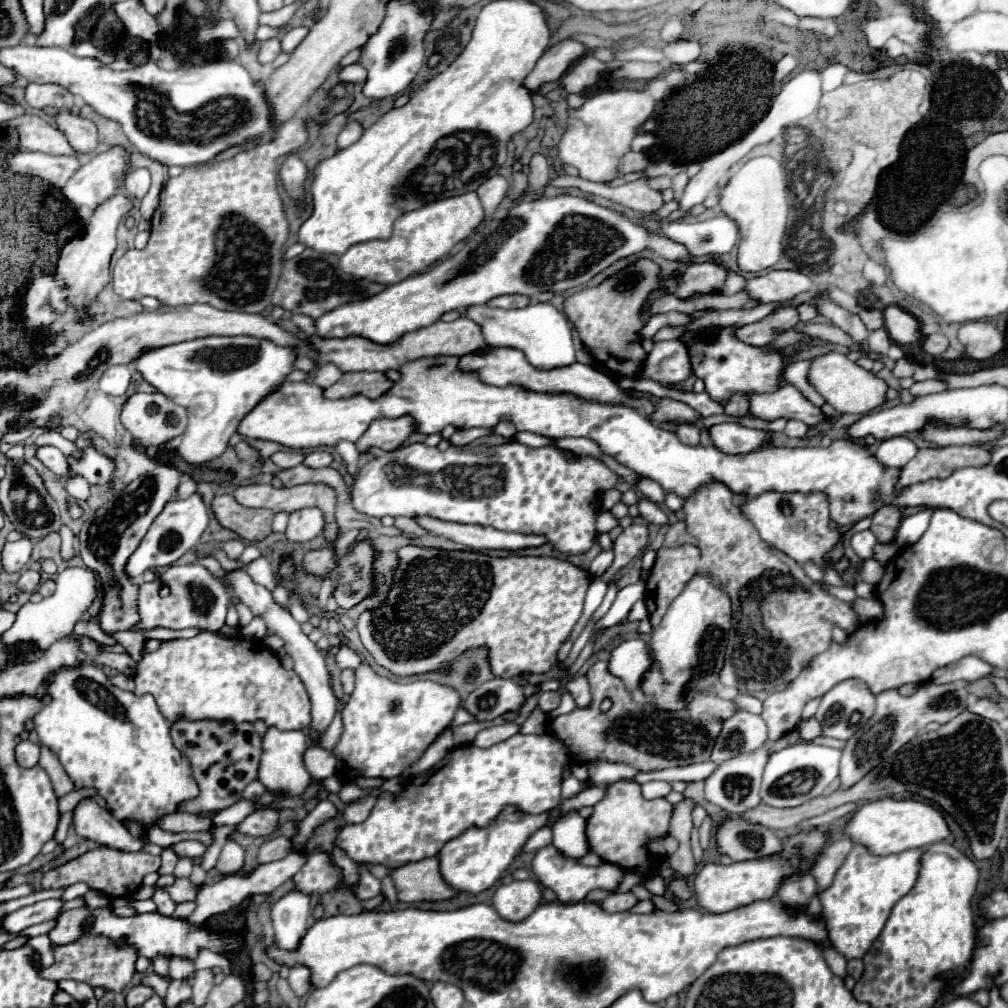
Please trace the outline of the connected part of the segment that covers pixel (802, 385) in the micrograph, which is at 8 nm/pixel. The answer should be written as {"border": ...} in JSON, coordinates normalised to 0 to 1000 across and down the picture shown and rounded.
{"border":[[[790,357],[780,363],[778,367],[778,377],[786,383],[790,383],[808,403],[815,403],[817,395],[812,391],[812,387],[804,381],[802,377],[802,367],[804,367],[804,357]]]}

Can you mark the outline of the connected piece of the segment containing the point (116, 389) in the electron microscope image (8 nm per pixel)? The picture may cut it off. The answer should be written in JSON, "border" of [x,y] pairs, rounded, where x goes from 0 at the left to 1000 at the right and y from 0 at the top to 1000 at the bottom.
{"border":[[[123,361],[109,363],[99,377],[99,387],[111,393],[121,393],[127,387],[129,373],[131,373],[129,363],[123,363]]]}

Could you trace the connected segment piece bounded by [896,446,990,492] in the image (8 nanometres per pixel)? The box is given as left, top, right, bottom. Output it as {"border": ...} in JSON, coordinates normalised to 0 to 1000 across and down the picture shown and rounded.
{"border":[[[940,442],[940,444],[913,444],[911,450],[895,464],[889,488],[919,478],[925,474],[940,474],[950,464],[980,462],[982,448],[972,442]]]}

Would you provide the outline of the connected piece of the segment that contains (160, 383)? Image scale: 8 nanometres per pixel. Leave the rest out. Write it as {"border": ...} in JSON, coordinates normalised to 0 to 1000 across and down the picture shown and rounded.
{"border":[[[208,333],[177,339],[161,345],[145,345],[131,359],[141,375],[157,389],[187,407],[187,427],[177,444],[179,454],[196,462],[216,454],[224,444],[236,419],[290,369],[294,351],[268,337],[250,333]]]}

